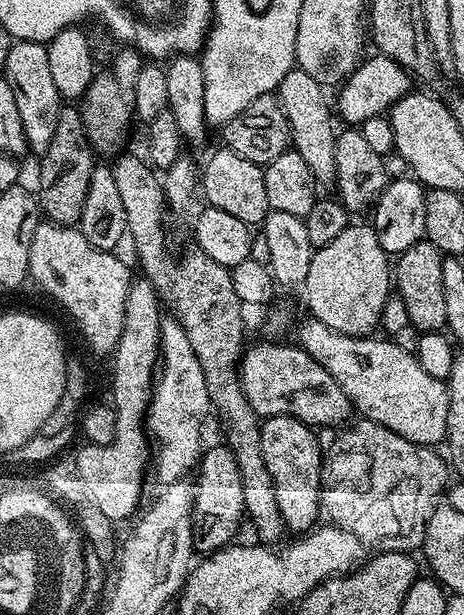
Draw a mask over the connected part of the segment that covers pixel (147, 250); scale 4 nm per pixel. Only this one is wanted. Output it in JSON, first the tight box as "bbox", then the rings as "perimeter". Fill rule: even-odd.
{"bbox":[110,156,285,546],"perimeter":[[[135,156],[114,157],[110,165],[117,190],[121,190],[121,202],[125,206],[127,236],[129,244],[135,247],[135,256],[143,267],[142,275],[156,292],[160,301],[171,307],[170,315],[189,334],[189,346],[201,364],[205,376],[205,386],[209,390],[212,409],[219,411],[223,423],[225,447],[233,450],[237,466],[241,470],[245,490],[246,519],[255,527],[258,543],[275,546],[285,536],[281,510],[277,506],[277,494],[273,490],[273,478],[265,470],[265,454],[261,454],[261,418],[245,398],[243,386],[239,382],[238,367],[245,351],[243,344],[243,312],[245,305],[233,291],[231,270],[213,262],[205,253],[191,250],[188,256],[174,260],[167,249],[167,232],[163,229],[163,219],[169,216],[167,196],[163,192],[163,181],[146,159]]]}

